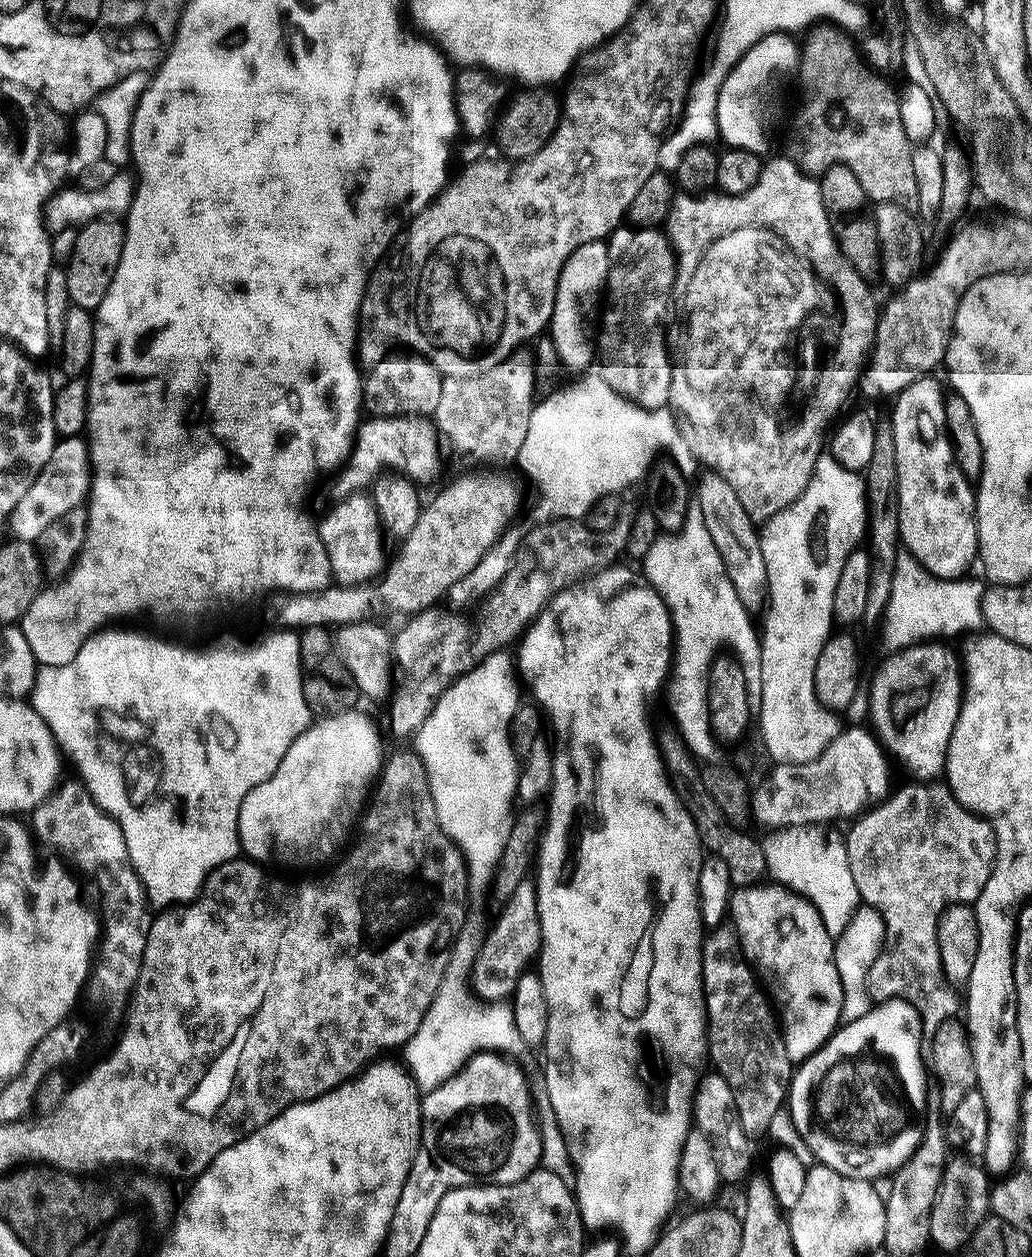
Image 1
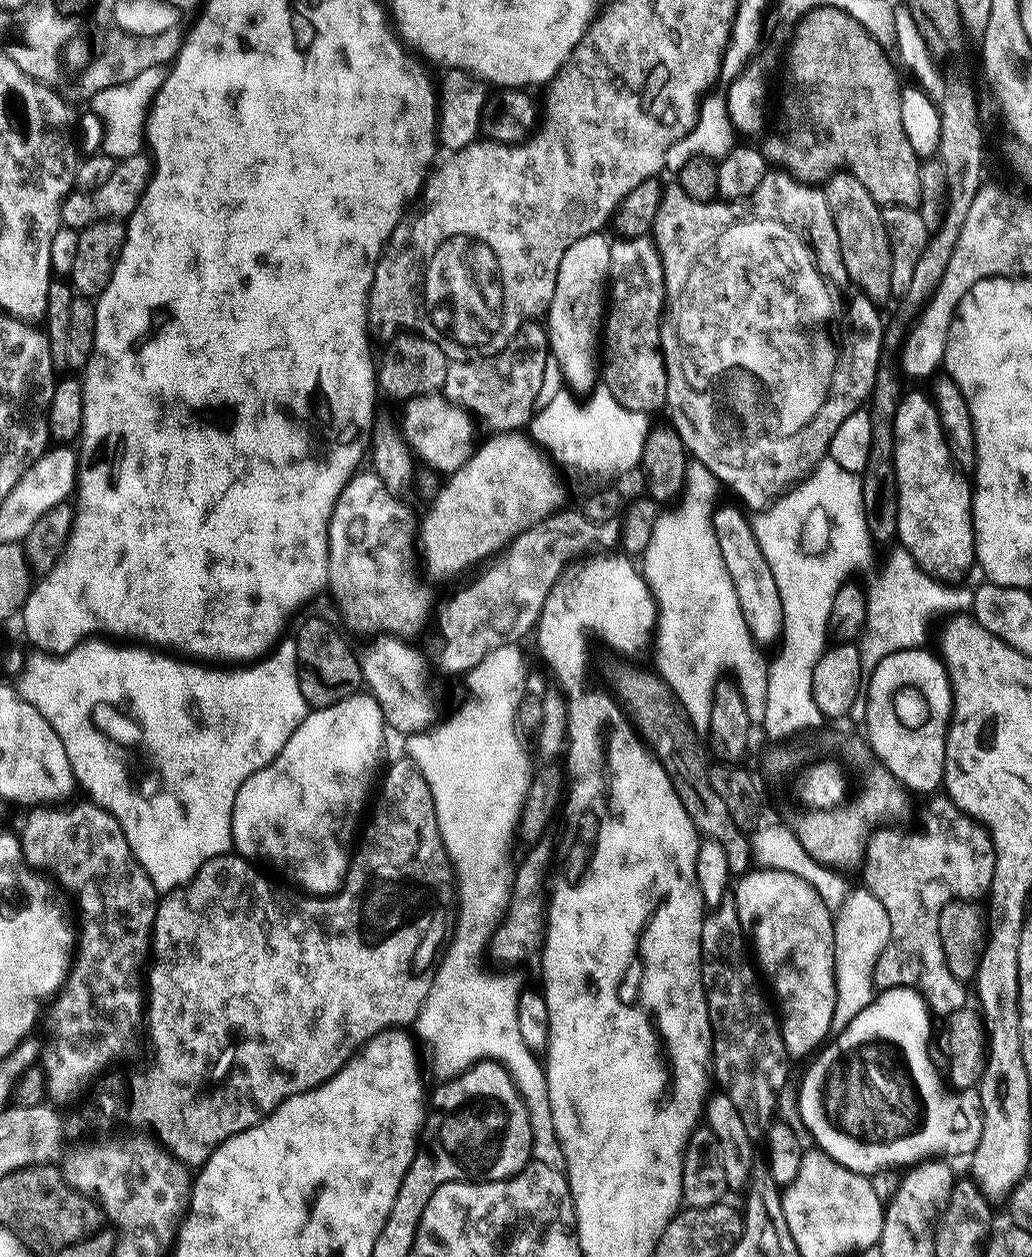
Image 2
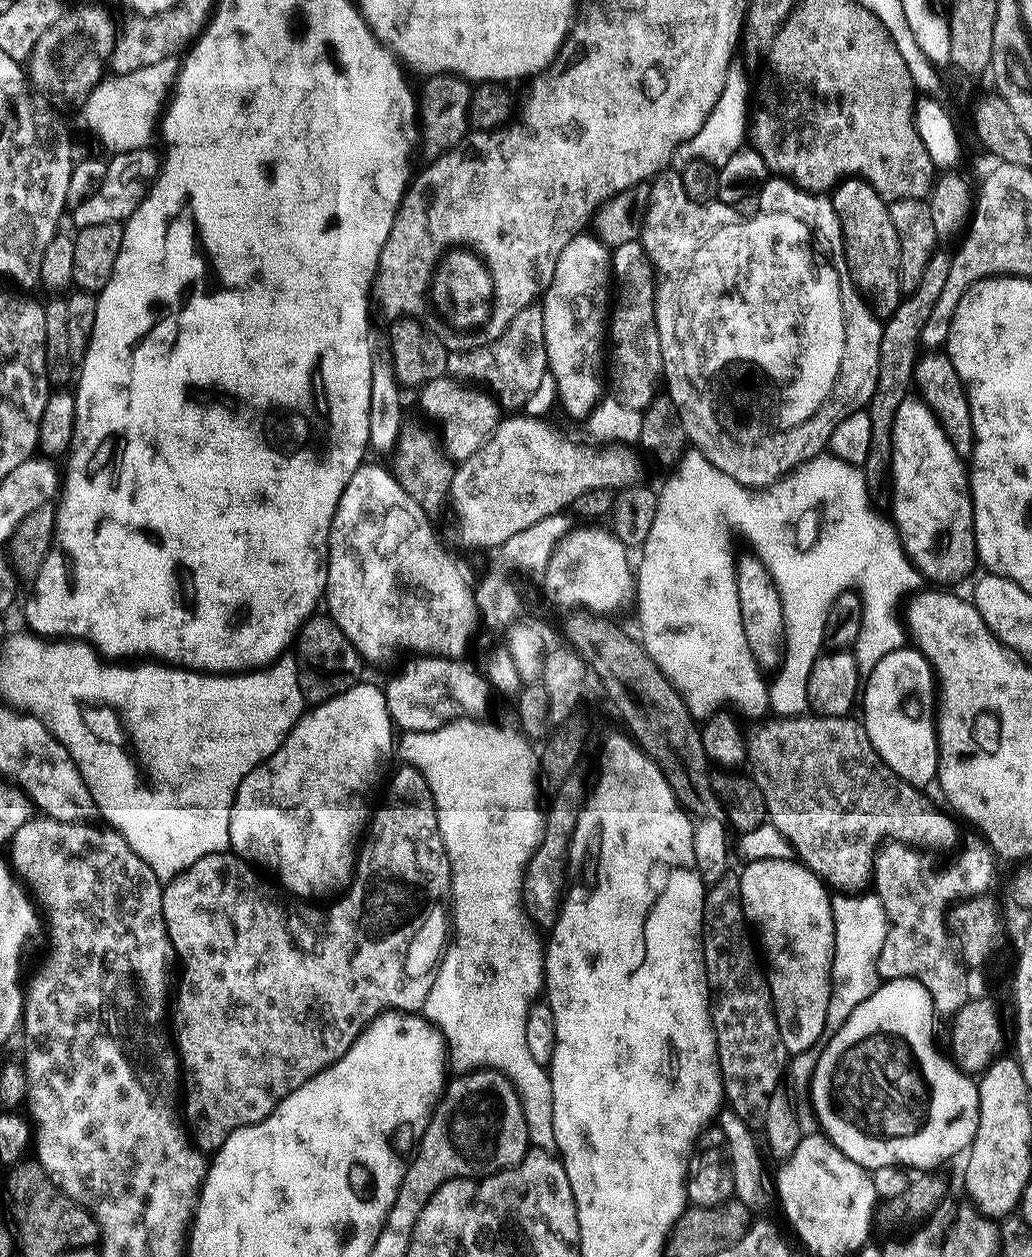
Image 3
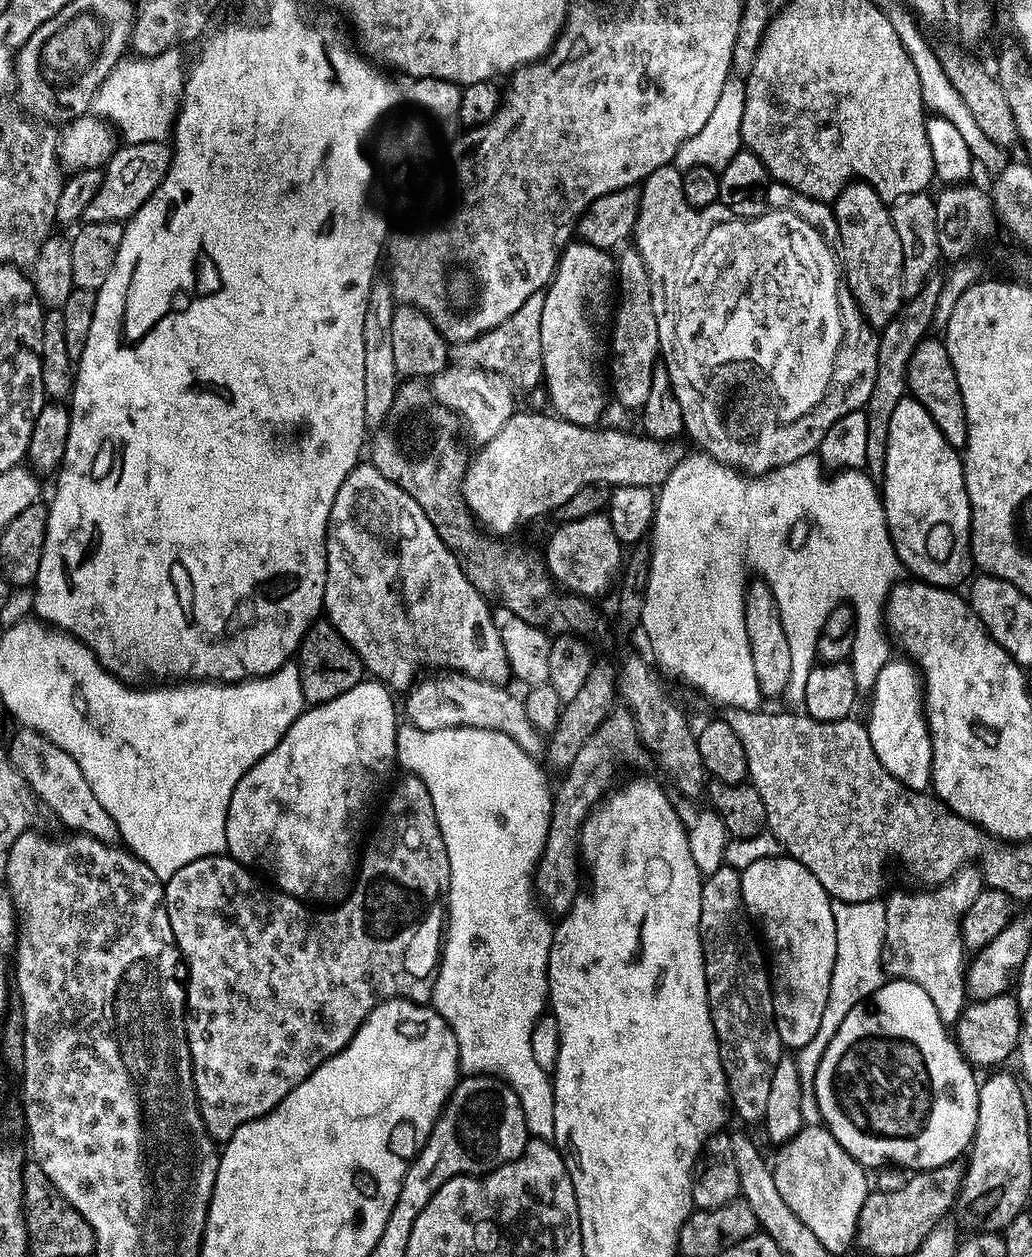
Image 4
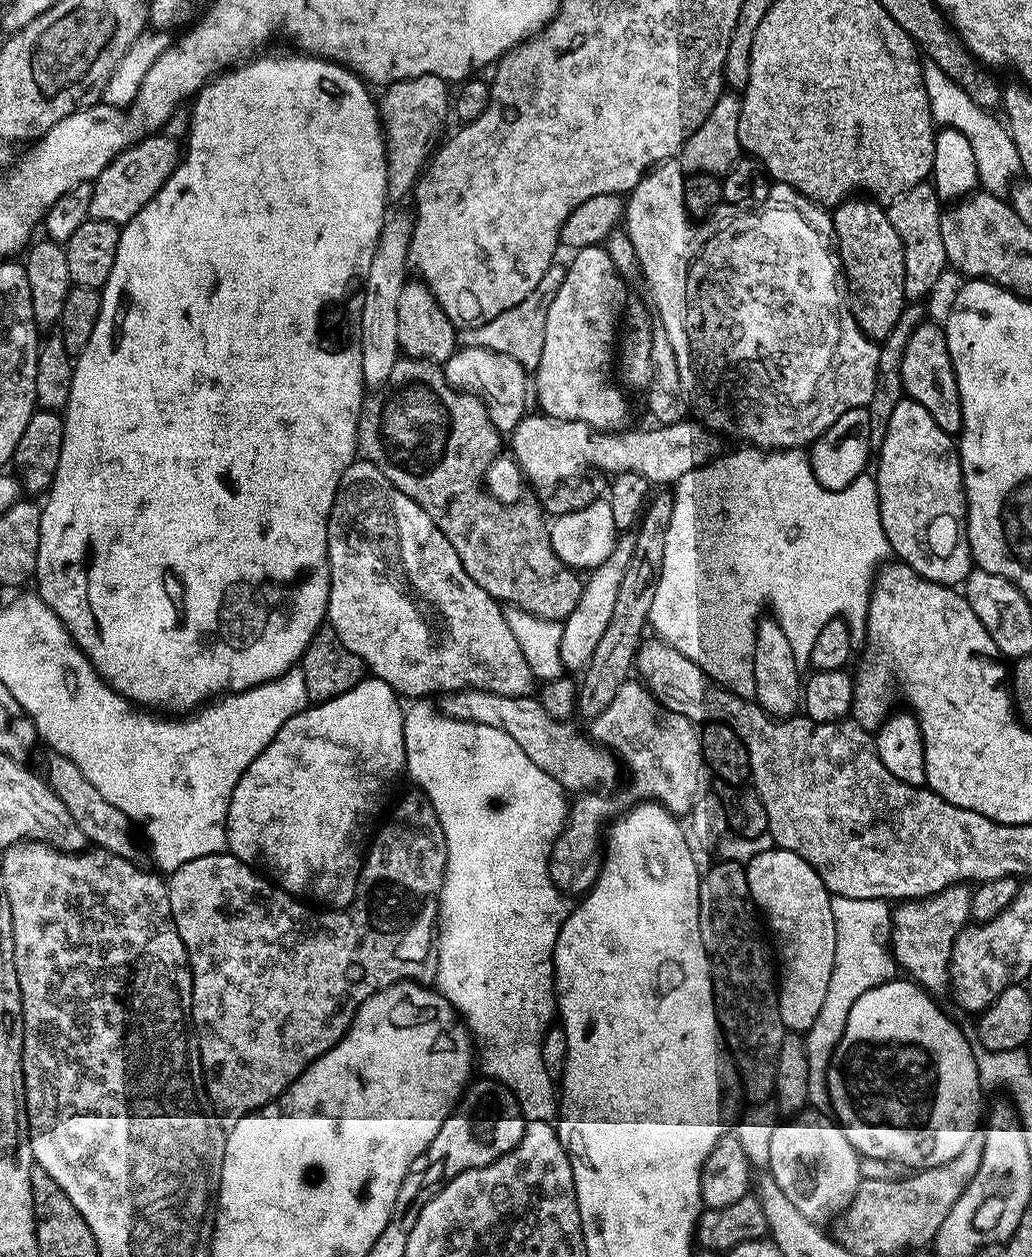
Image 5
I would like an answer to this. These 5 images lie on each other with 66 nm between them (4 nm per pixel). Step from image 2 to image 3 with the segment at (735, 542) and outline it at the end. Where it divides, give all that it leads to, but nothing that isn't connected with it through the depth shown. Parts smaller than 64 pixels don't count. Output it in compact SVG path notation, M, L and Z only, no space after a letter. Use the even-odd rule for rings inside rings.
M747 554L748 556L735 557L736 566L736 585L738 586L738 610L742 614L742 630L746 634L746 642L752 656L756 660L757 665L761 669L776 670L779 668L781 660L785 655L784 647L784 611L782 610L782 602L778 594L778 586L774 582L774 578L770 574L770 570L766 570L766 566L759 560L755 554Z

